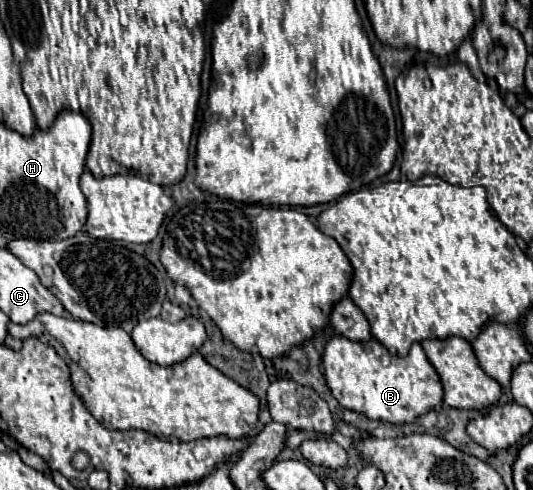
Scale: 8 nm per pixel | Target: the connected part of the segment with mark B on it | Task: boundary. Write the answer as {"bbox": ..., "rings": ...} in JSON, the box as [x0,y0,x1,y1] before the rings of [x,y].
{"bbox":[322,337,442,423],"rings":[[[332,337],[322,351],[322,367],[336,401],[344,409],[358,411],[368,419],[410,423],[442,403],[440,377],[426,359],[420,343],[412,343],[406,357],[396,357],[376,339],[358,343],[346,337]]]}

